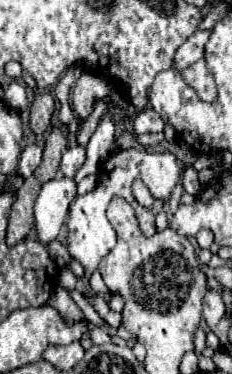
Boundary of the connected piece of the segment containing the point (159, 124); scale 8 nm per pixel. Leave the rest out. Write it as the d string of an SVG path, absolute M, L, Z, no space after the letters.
M145 108L135 116L133 122L135 134L147 134L147 132L161 132L163 130L163 120L153 108Z

